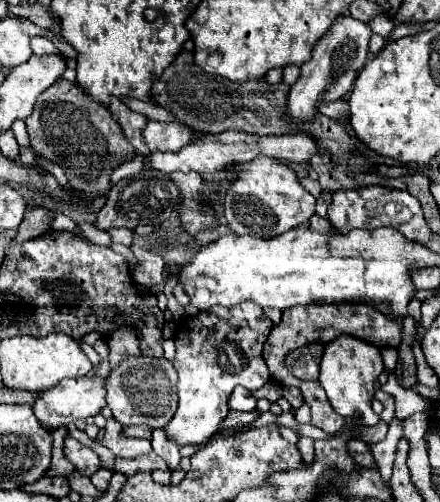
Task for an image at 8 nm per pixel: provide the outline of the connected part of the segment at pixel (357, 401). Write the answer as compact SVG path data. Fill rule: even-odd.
M339 335L337 339L333 339L325 345L319 367L321 367L319 383L323 385L331 407L339 415L351 418L355 413L361 413L363 423L367 423L367 425L379 423L379 415L375 415L371 407L375 381L385 369L379 347L373 347L371 343L365 343L363 339L357 339L353 335Z

